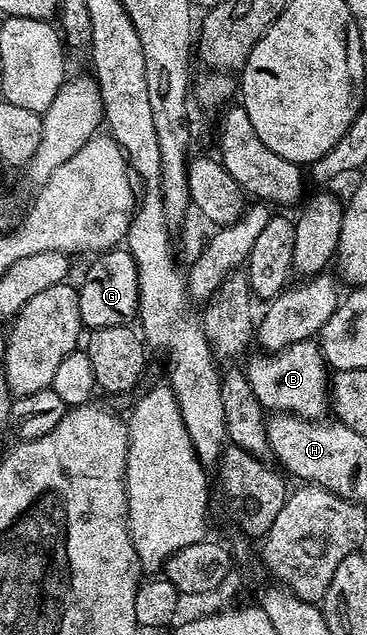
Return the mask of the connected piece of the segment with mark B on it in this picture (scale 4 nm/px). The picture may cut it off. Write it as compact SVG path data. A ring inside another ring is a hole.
M310 339L291 343L284 349L273 352L257 351L257 354L243 365L251 391L266 411L294 413L296 417L321 419L331 409L331 370L321 354L321 346Z

